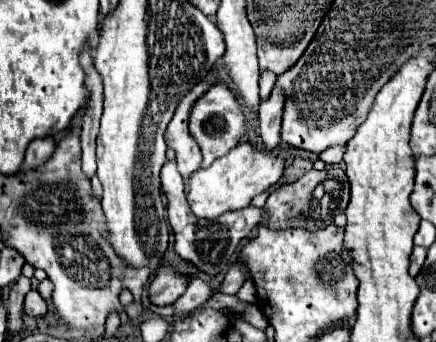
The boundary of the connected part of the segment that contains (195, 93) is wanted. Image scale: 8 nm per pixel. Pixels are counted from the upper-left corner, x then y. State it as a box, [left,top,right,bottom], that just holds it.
[165,81,209,193]

